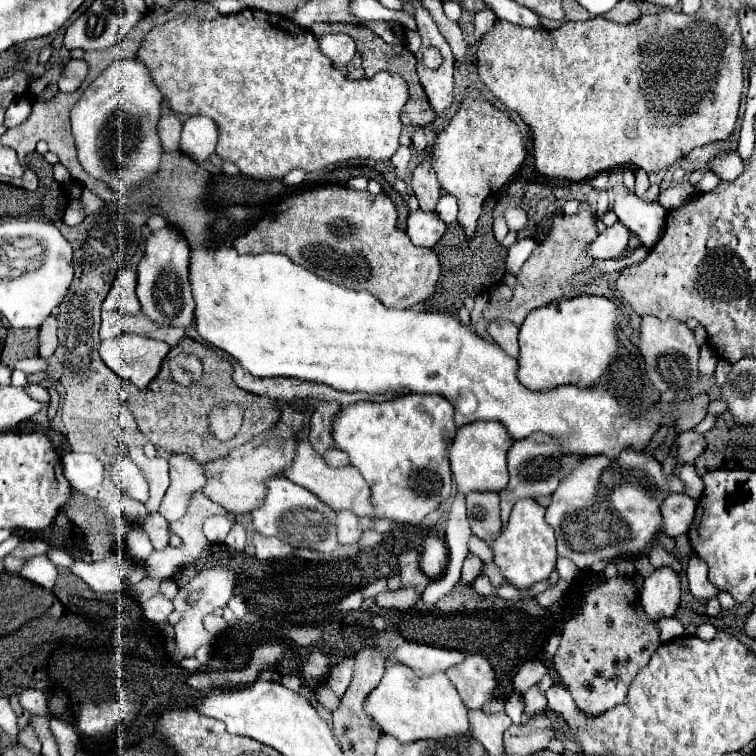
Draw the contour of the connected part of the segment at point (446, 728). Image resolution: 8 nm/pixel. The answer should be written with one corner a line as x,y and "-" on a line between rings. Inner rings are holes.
390,664
378,688
374,688
368,696
366,712
372,716
372,720
376,720
376,724
380,724
386,734
398,738
400,742
472,736
468,708
462,704
460,694
444,672
420,678
404,664

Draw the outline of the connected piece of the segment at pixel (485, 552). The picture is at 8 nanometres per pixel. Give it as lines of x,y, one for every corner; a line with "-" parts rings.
472,536
472,538
470,538
468,550
470,550
472,554
476,554
476,556
478,556
480,560
484,560
484,562
492,562
492,550
490,550
478,536

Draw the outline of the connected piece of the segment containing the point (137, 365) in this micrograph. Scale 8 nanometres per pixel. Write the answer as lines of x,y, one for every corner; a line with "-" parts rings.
124,332
116,338
106,338
100,344
102,360
126,382
144,390
152,376
160,370
170,346
160,340

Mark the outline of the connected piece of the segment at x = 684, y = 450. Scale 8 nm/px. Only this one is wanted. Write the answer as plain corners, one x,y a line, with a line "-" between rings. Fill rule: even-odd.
694,430
676,434
674,444
676,444
676,456
682,464
694,464
696,456
704,452
704,436

